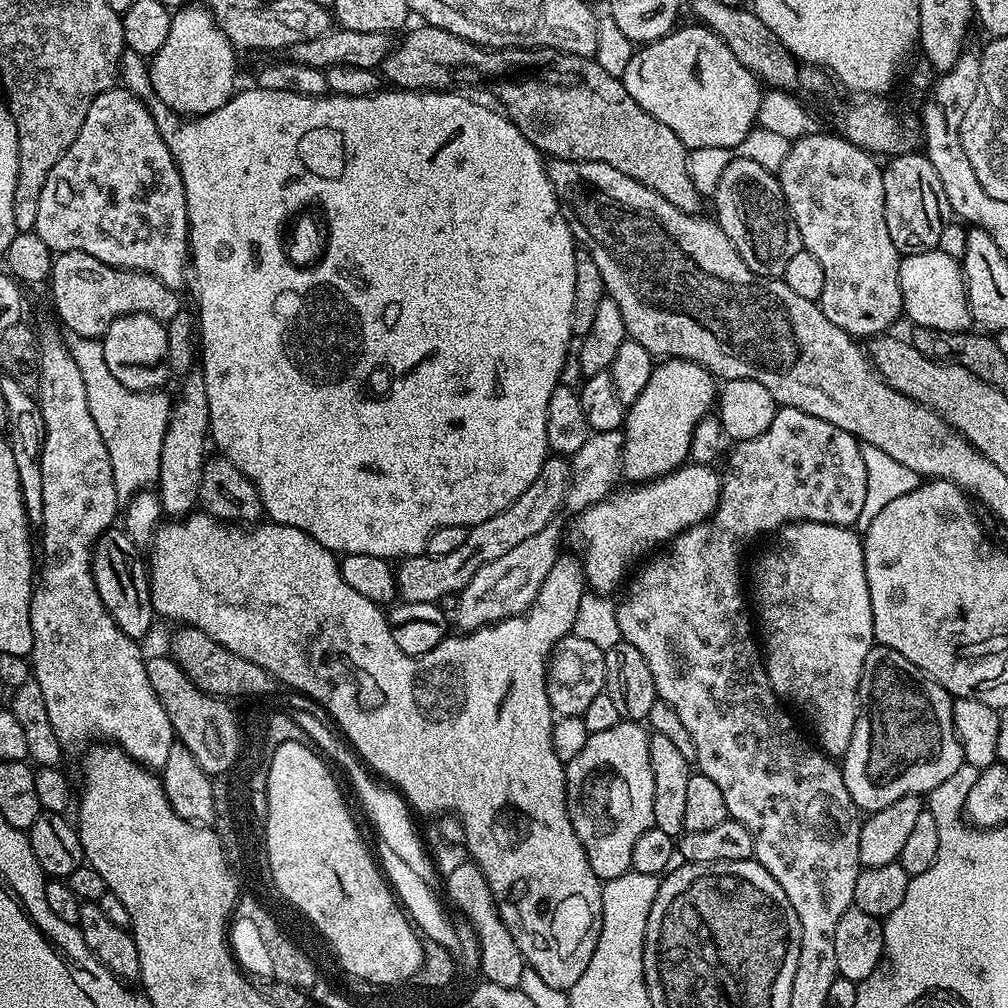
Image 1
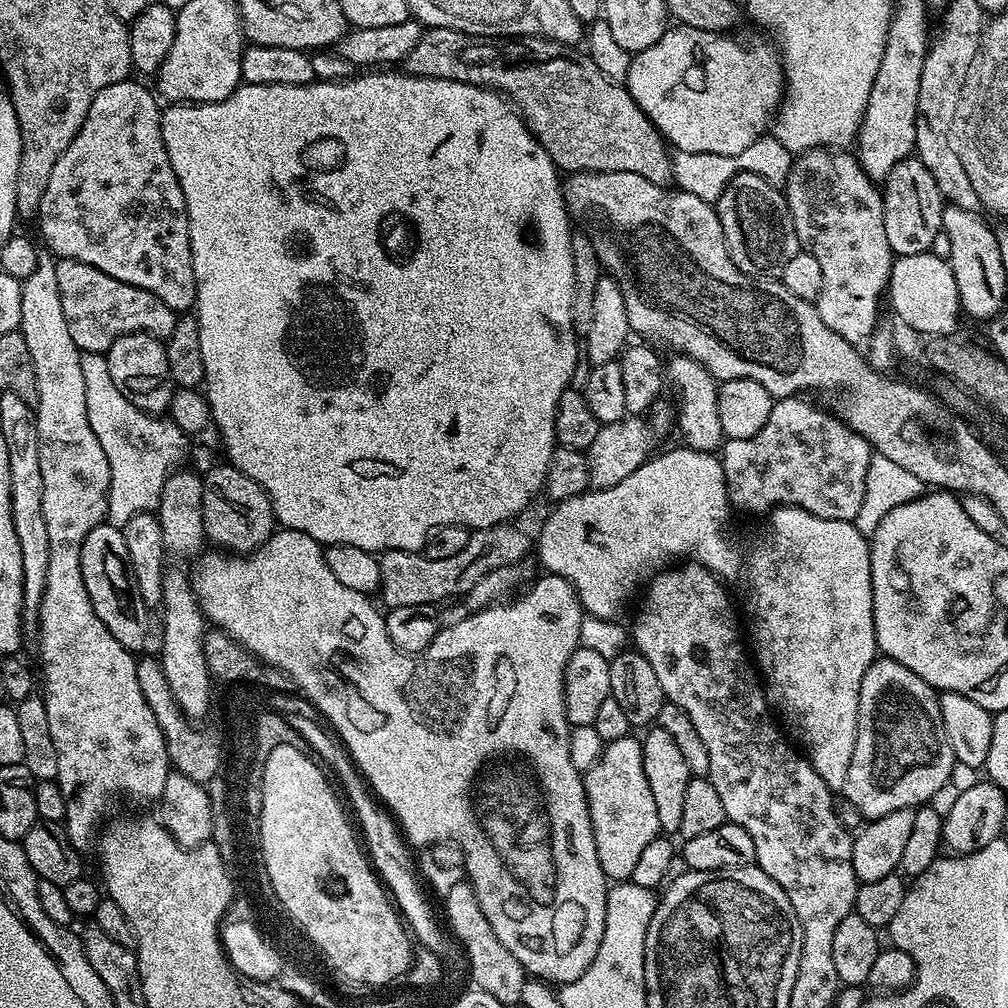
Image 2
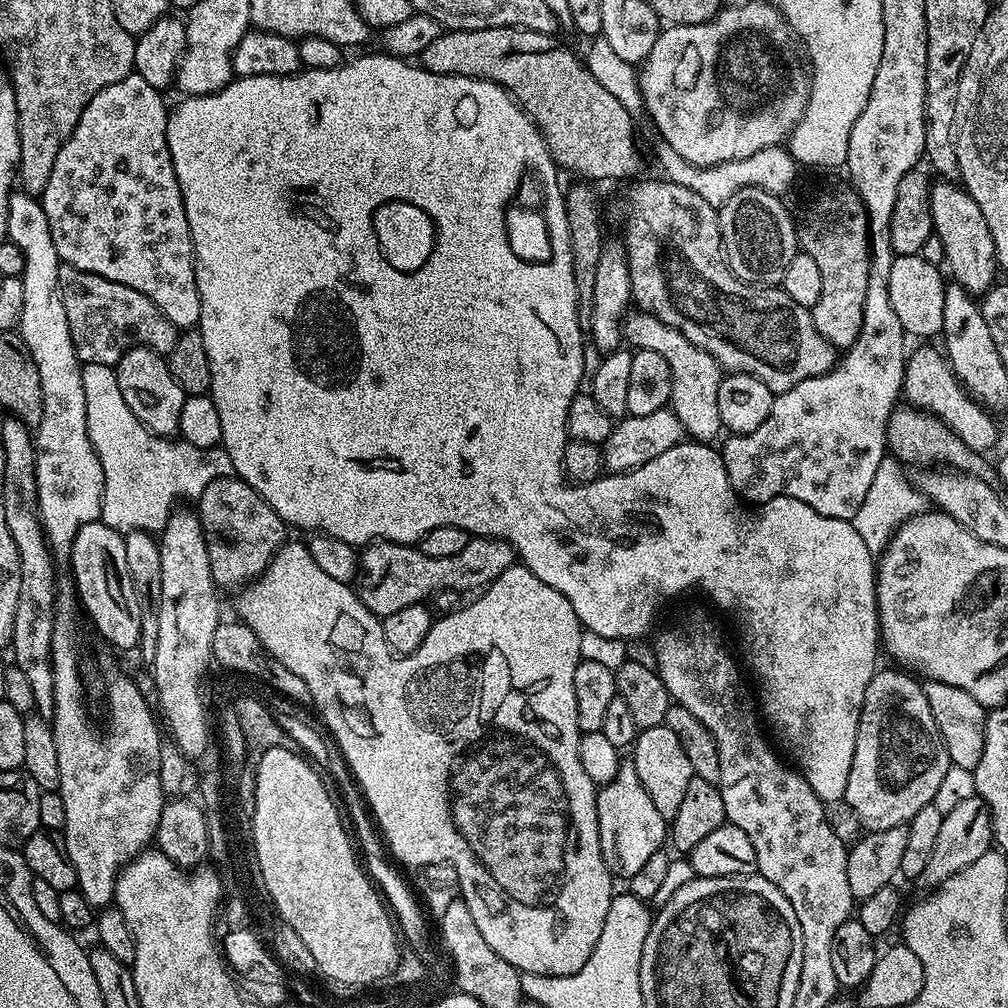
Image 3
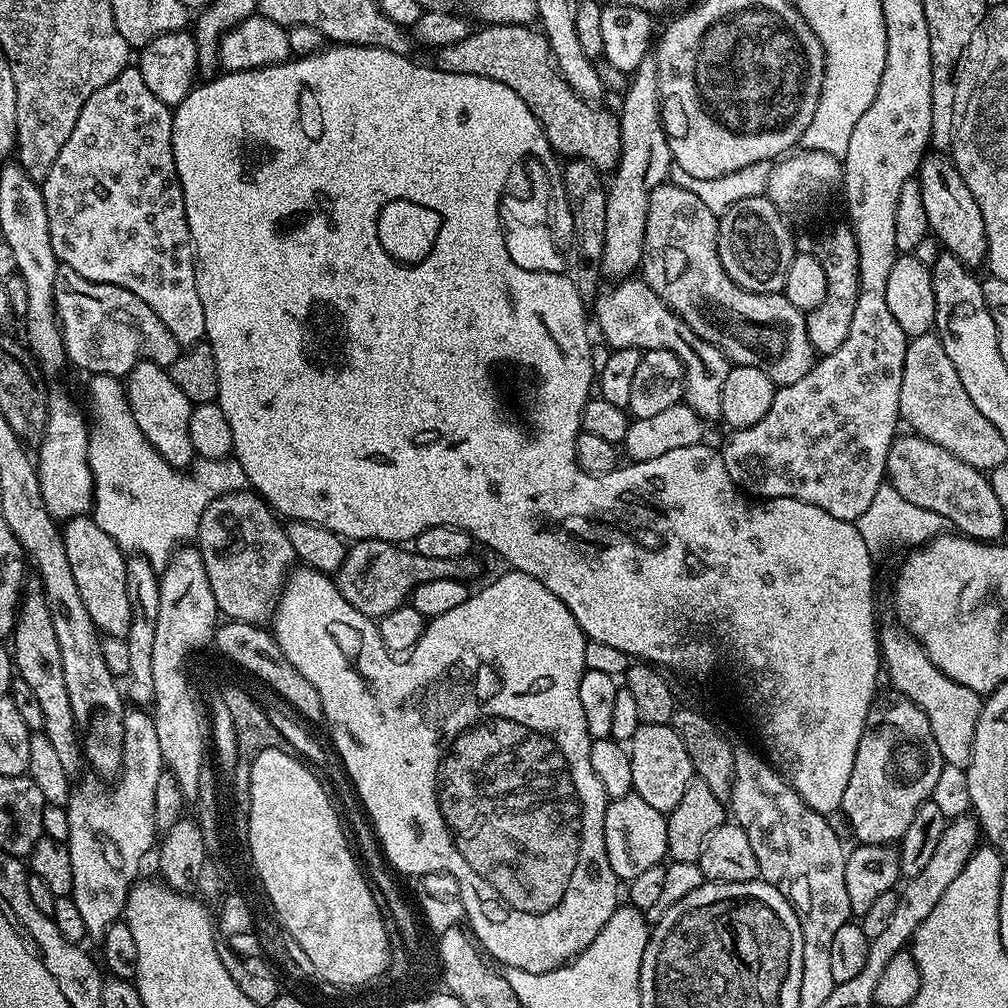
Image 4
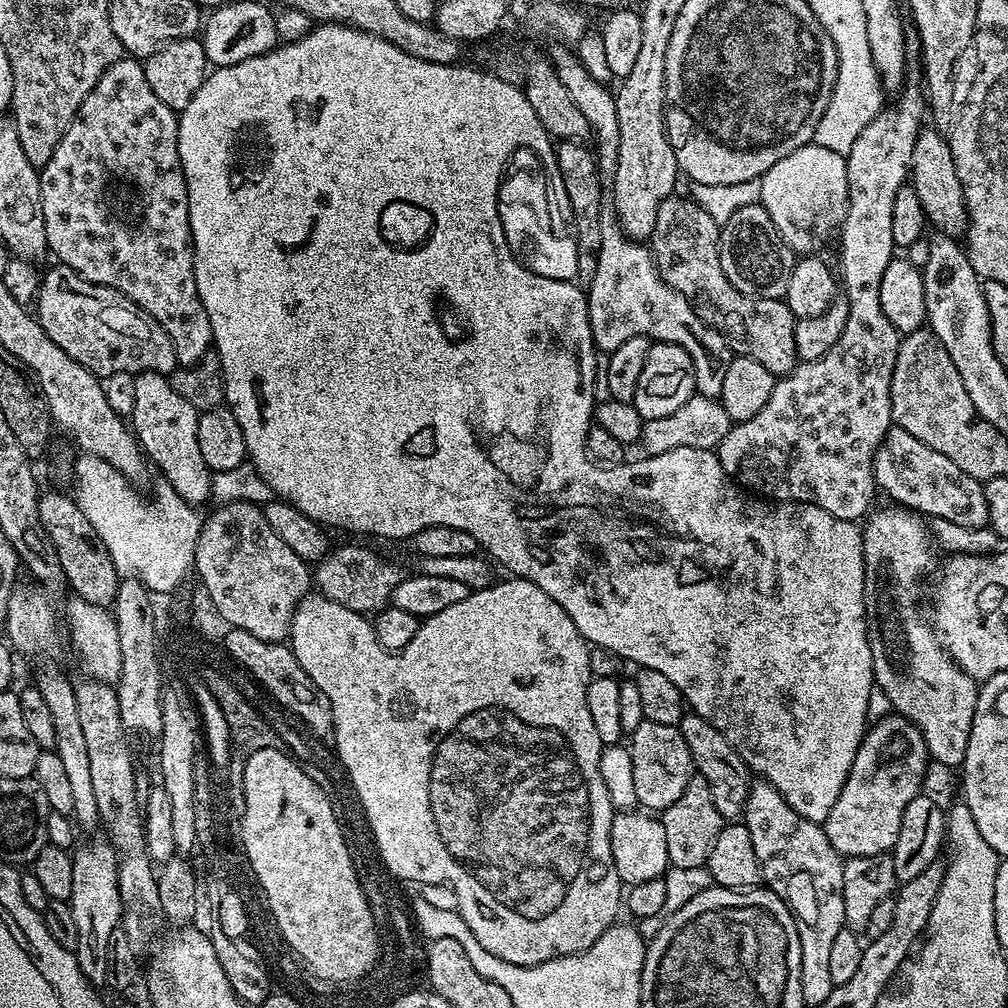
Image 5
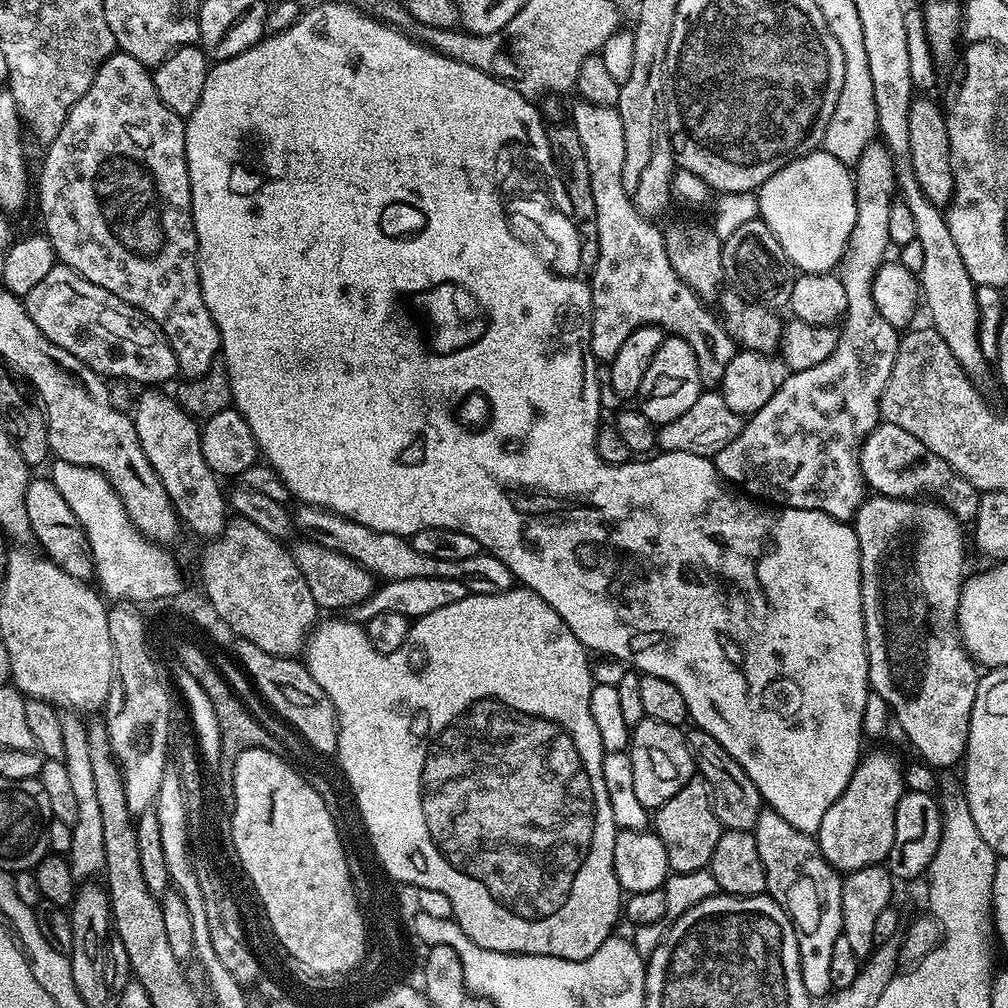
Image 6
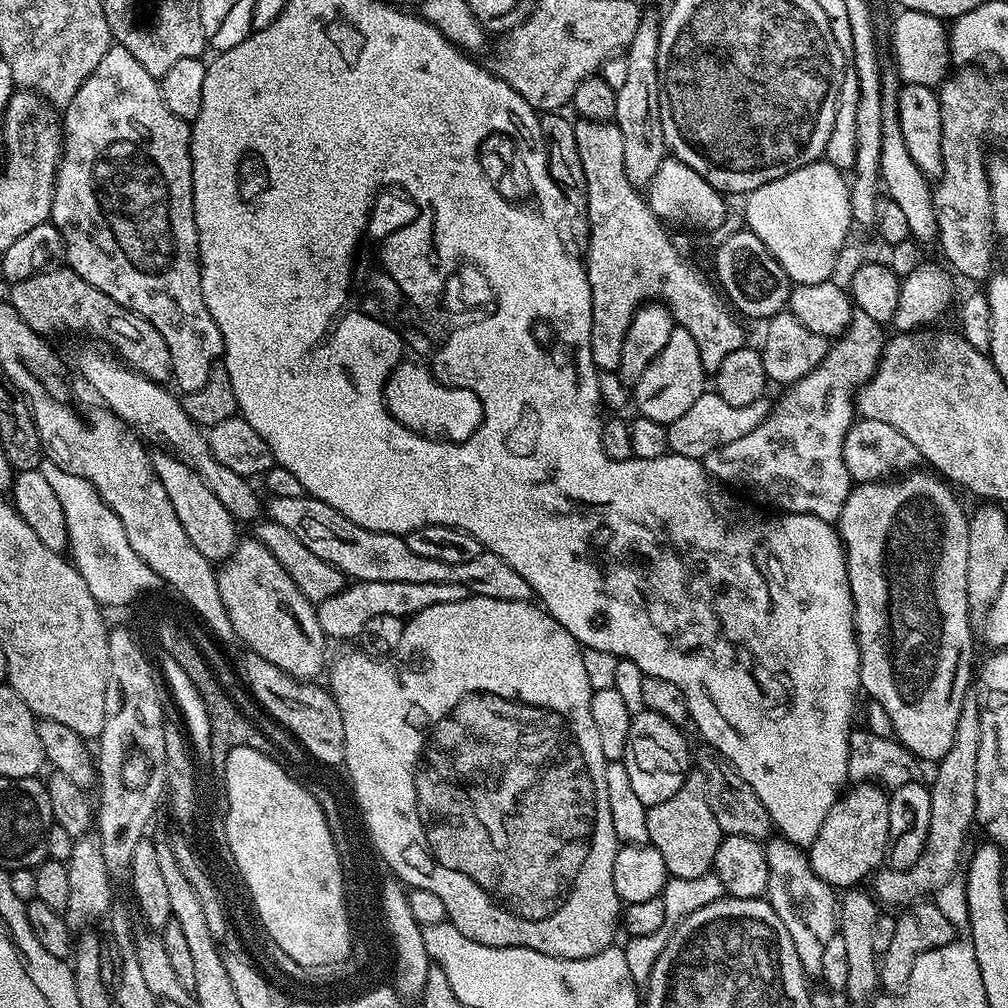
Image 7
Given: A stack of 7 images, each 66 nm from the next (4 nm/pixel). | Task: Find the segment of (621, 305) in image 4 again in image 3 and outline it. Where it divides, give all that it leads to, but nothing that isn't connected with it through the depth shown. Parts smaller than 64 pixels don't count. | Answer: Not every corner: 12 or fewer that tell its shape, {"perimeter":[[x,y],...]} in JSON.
{"perimeter":[[643,310],[623,317],[629,345],[666,358],[670,407],[693,441],[722,432],[722,369]]}

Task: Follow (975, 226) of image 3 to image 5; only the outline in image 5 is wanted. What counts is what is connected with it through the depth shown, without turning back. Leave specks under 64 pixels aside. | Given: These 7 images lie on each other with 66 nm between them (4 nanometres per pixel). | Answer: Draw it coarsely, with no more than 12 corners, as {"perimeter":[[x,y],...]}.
{"perimeter":[[921,127],[910,183],[937,232],[960,238],[968,207],[947,135]]}

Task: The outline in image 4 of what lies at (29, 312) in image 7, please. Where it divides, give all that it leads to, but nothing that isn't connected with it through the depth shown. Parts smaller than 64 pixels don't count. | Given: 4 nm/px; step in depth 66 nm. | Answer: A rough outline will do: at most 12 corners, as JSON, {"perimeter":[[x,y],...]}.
{"perimeter":[[54,274],[69,365],[127,377],[180,344],[122,286]]}

